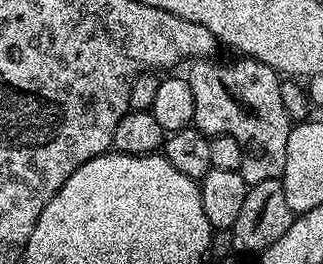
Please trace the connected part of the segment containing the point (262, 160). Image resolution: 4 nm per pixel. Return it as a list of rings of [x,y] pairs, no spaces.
[[[203,58],[189,65],[188,79],[192,86],[192,99],[196,101],[196,114],[193,127],[198,128],[205,136],[231,136],[240,142],[242,147],[241,173],[244,182],[249,186],[281,180],[284,174],[284,158],[288,154],[288,134],[292,121],[287,110],[284,110],[283,99],[280,98],[282,80],[279,73],[259,60],[234,58],[231,64],[217,64],[217,59]]]

